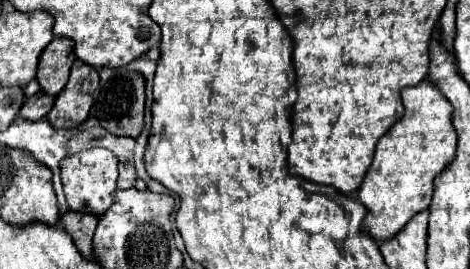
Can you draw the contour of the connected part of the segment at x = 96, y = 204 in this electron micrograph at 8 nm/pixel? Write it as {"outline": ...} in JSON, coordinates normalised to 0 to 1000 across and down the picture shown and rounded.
{"outline":[[[232,554],[168,561],[164,576],[147,576],[130,599],[130,665],[151,784],[189,784],[215,799],[236,770],[240,710],[249,703],[249,584]]]}

